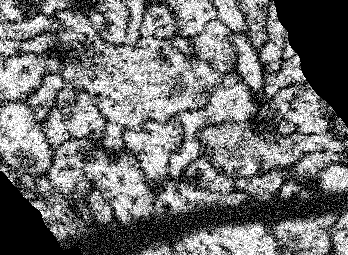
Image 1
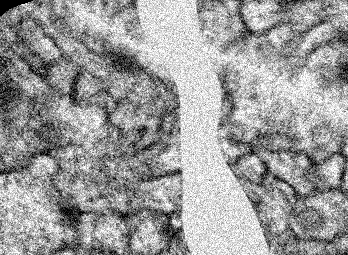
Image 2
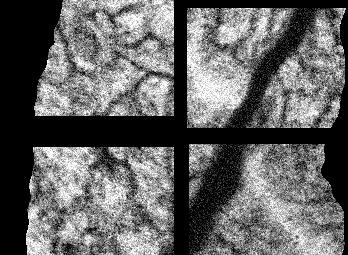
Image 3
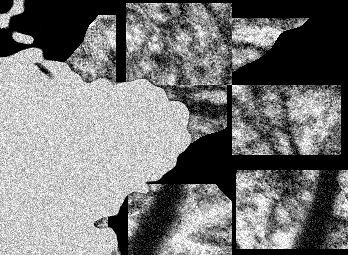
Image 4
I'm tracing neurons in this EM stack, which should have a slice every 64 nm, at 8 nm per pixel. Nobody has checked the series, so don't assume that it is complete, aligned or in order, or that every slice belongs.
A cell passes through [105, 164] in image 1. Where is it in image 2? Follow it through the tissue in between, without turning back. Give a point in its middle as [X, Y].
[169, 194]

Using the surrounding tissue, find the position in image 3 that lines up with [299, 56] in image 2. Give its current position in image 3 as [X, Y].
[250, 35]

